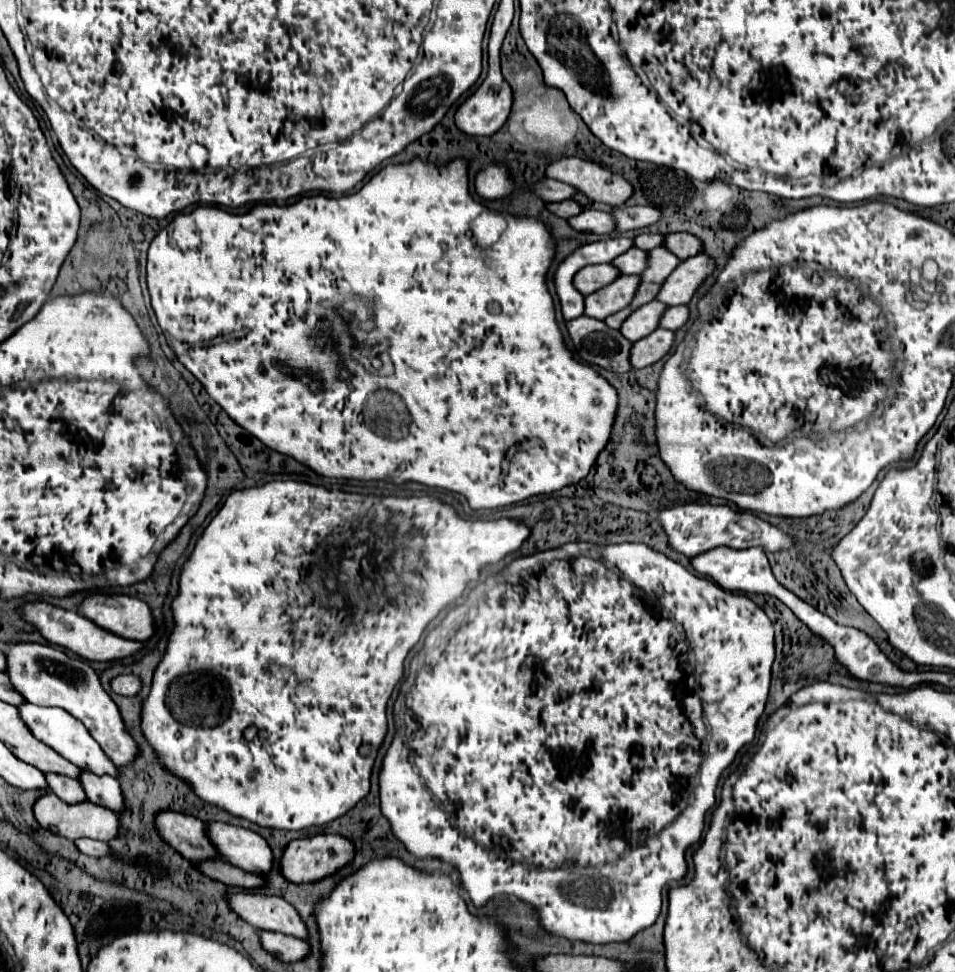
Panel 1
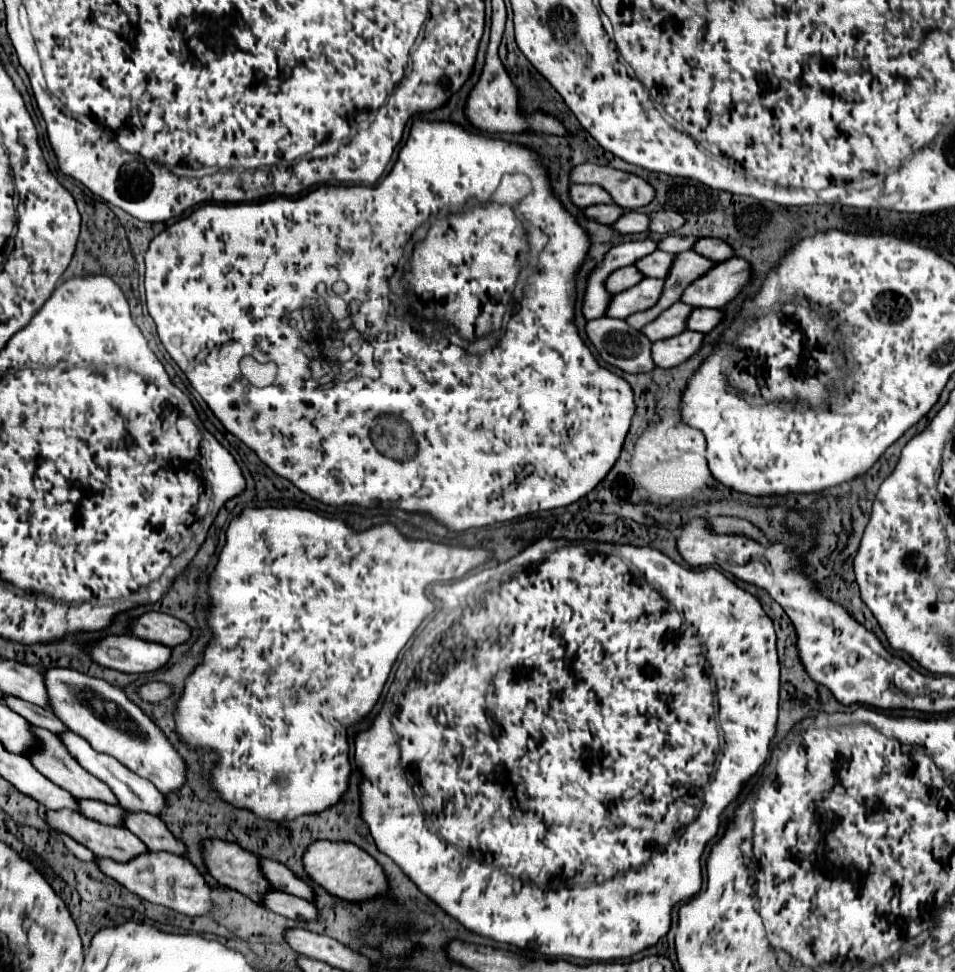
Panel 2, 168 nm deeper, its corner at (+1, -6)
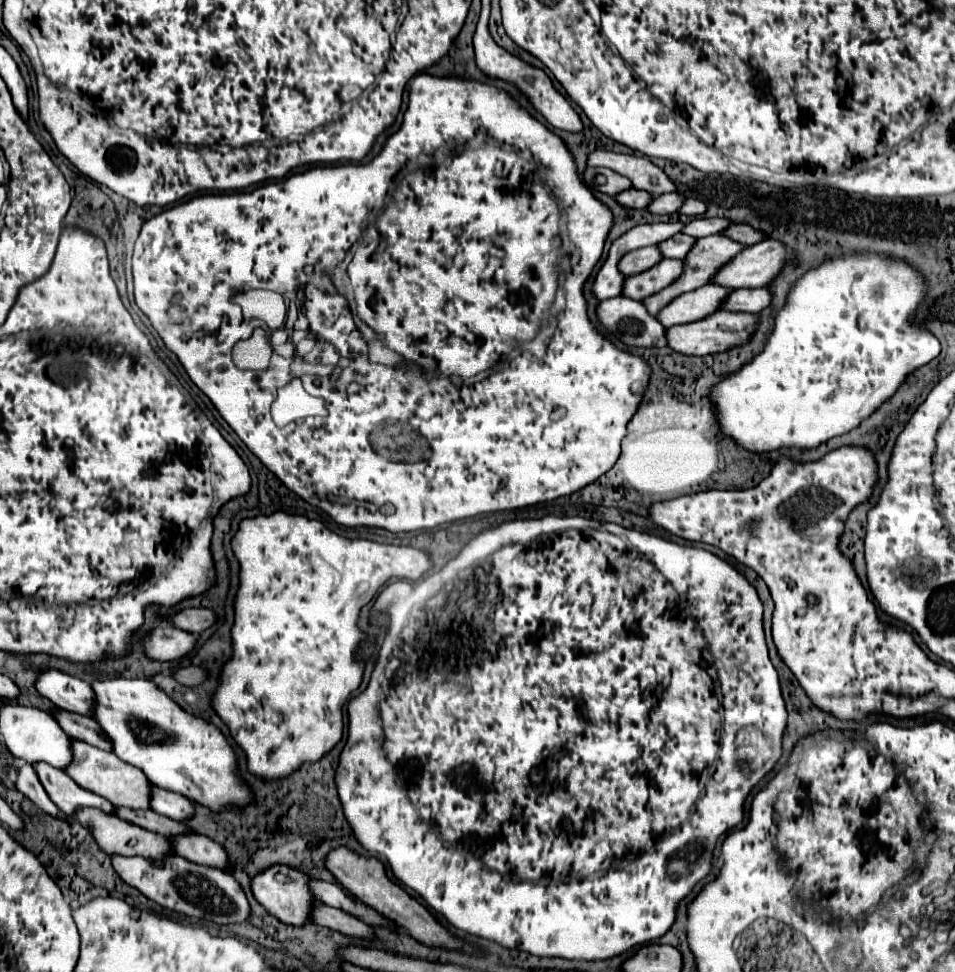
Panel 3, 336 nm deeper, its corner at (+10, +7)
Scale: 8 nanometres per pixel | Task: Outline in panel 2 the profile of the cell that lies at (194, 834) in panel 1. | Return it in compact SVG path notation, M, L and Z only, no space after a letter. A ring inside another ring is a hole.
M214 839L206 845L204 855L210 875L218 879L218 883L248 895L254 903L262 903L272 885L262 873L260 859L236 843Z

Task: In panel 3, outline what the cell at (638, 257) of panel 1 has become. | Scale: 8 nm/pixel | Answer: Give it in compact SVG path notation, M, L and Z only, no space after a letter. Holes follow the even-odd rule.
M675 234L671 238L667 238L665 242L659 242L657 248L663 254L663 258L683 258L683 254L687 254L687 250L691 250L691 242L695 238L687 236L687 234Z

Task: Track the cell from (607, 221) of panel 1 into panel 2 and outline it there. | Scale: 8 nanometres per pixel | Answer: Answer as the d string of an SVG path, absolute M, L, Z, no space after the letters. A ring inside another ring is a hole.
M628 211L624 213L624 217L620 217L616 221L616 225L612 225L614 229L618 229L620 233L644 233L650 227L650 217L646 213L638 213L638 211Z

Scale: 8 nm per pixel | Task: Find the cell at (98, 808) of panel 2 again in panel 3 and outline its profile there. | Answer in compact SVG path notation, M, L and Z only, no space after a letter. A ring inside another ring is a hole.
M115 806L113 814L117 818L123 818L127 822L133 822L133 824L137 824L141 828L147 828L147 830L157 832L157 834L163 834L163 836L181 834L181 832L187 832L189 830L189 828L181 826L181 822L163 818L163 816L155 814L153 810L131 810L131 808L123 808L123 806Z

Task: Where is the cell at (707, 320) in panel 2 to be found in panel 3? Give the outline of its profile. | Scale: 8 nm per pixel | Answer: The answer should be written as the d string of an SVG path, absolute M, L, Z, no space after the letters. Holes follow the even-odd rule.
M755 288L755 290L733 290L727 294L727 298L721 302L721 310L727 312L759 312L765 306L769 306L771 294L767 288Z

